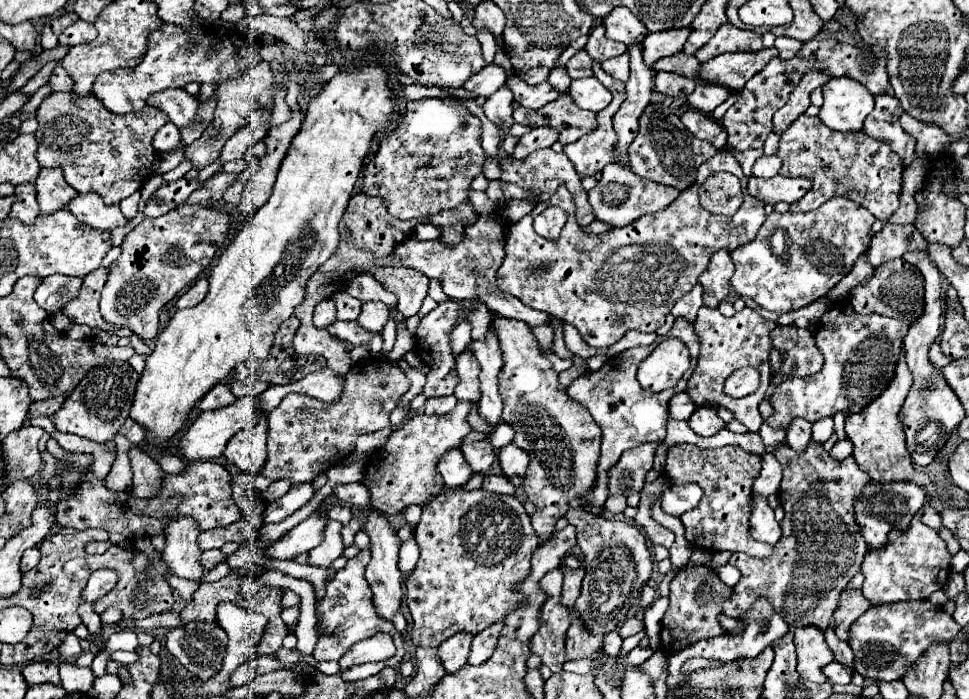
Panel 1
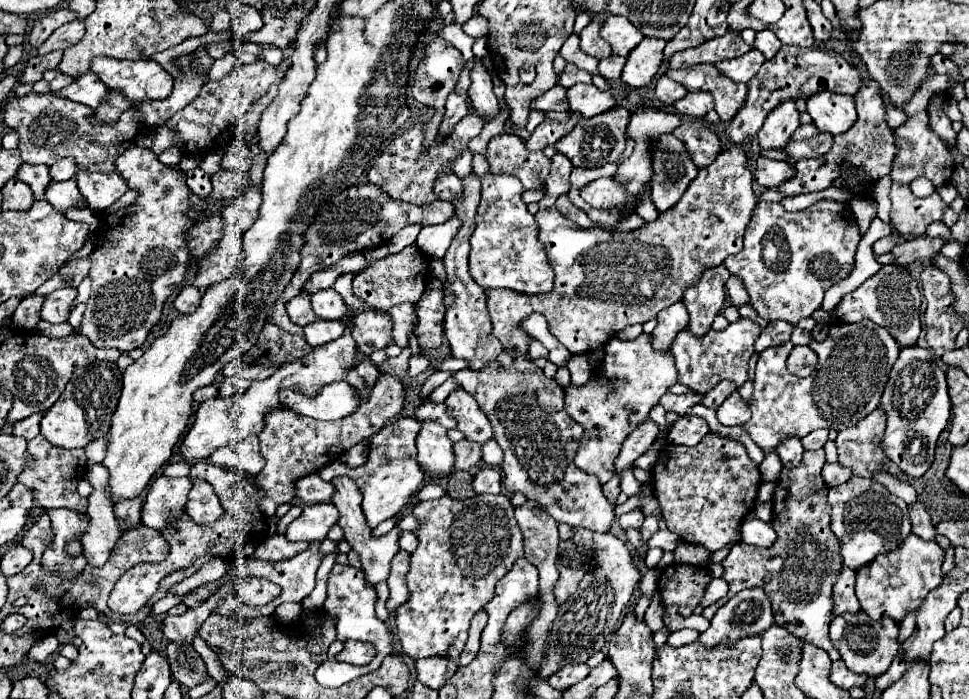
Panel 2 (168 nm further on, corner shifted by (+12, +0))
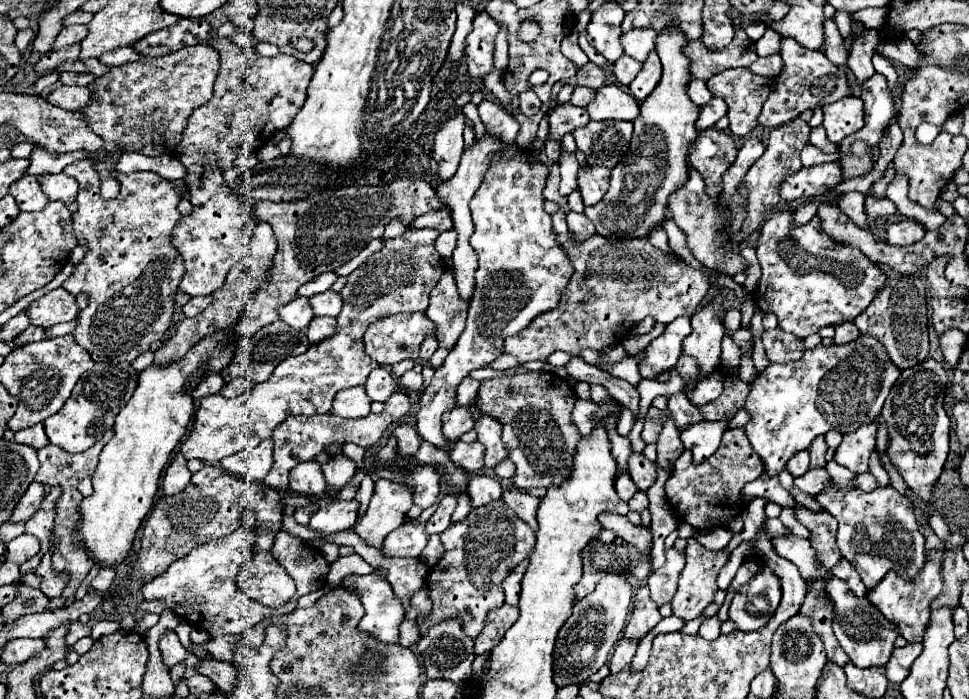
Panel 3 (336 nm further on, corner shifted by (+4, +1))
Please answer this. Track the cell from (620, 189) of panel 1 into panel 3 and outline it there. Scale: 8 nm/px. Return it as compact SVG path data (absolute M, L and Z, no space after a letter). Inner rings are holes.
M590 167L588 171L578 171L578 187L584 205L596 205L608 191L610 171L604 167Z

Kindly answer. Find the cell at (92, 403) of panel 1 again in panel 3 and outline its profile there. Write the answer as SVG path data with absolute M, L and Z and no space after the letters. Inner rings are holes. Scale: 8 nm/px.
M96 363L90 371L86 371L78 379L66 405L44 421L44 429L50 443L62 447L68 453L82 453L88 447L92 447L96 439L100 439L100 435L112 429L116 415L130 401L136 389L136 379L138 371L130 363L118 363L118 365Z

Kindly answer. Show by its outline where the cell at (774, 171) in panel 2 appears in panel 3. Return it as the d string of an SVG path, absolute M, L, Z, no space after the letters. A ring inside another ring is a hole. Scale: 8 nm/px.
M838 163L802 167L800 171L784 179L784 183L780 183L780 197L784 201L812 199L812 197L824 195L830 187L838 185L840 181L842 181L842 173Z

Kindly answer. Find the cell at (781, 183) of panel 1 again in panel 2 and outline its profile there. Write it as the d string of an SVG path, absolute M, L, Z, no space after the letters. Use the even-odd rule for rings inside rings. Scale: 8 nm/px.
M864 76L860 90L854 94L854 102L856 102L856 110L858 110L856 124L848 132L834 138L834 146L826 156L806 158L806 160L800 160L798 164L794 164L796 178L786 180L778 188L780 192L786 192L788 196L798 196L798 194L806 194L806 192L826 190L832 186L832 182L836 182L842 176L844 170L858 170L858 172L866 174L870 180L880 180L882 176L890 174L892 160L896 156L896 144L892 138L892 130L886 124L884 98L880 94L880 86L870 76Z

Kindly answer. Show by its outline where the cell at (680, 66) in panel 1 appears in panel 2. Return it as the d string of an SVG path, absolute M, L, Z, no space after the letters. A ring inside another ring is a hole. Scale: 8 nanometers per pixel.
M712 64L692 66L688 70L668 70L666 76L680 82L688 92L710 92L716 102L714 110L720 114L722 122L732 120L732 116L740 112L748 94L746 84L728 80L728 76L724 76Z

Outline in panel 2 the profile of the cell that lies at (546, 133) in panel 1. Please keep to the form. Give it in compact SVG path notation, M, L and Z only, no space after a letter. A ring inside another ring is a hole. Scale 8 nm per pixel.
M572 112L572 120L564 120L564 122L556 122L556 120L546 120L542 122L534 134L526 140L526 148L530 152L540 152L544 150L548 144L556 144L562 136L566 136L568 132L572 132L572 128L580 122L578 112Z

